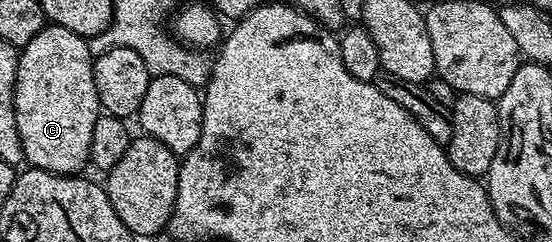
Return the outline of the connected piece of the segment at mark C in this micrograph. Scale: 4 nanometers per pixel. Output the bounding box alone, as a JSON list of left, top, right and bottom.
[16,25,102,175]

